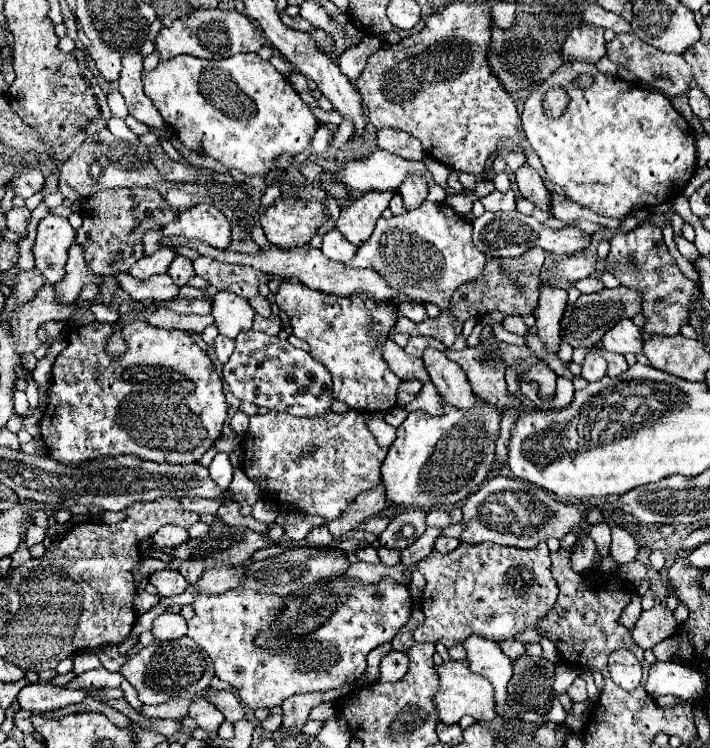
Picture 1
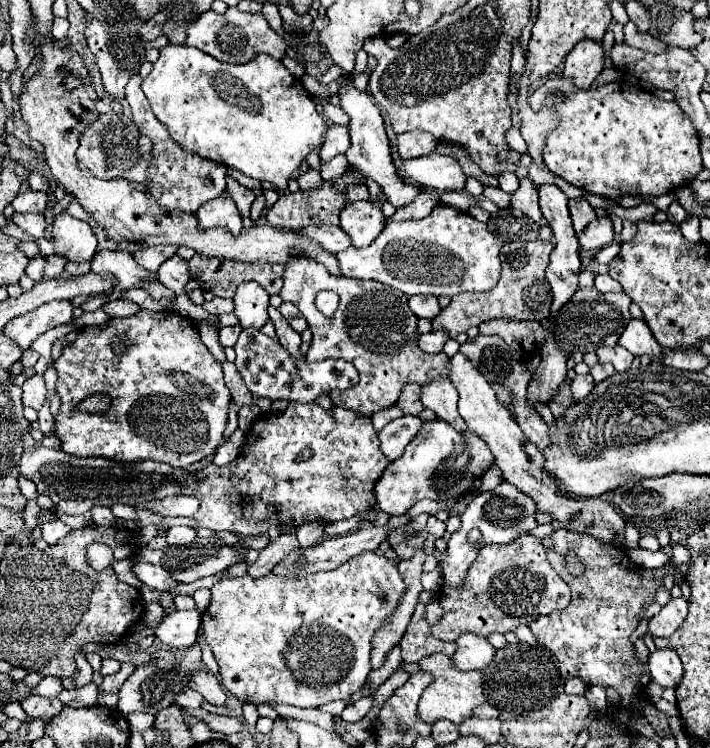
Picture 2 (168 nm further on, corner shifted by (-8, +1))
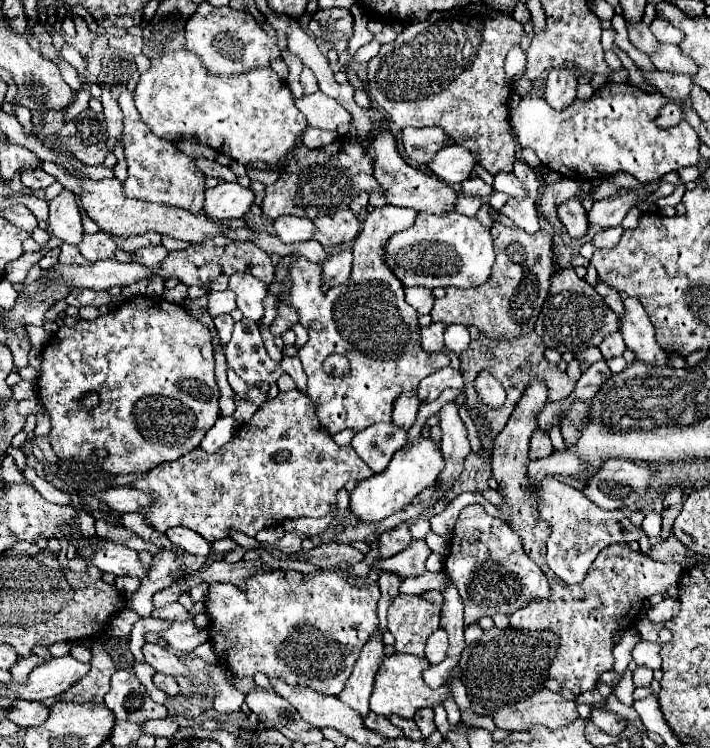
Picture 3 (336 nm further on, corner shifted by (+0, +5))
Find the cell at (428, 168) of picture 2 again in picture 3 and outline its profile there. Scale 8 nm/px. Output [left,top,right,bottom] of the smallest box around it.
[427,145,477,187]

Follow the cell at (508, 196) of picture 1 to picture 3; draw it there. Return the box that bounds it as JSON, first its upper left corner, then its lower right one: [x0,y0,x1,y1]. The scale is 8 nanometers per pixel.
[461,177,493,197]

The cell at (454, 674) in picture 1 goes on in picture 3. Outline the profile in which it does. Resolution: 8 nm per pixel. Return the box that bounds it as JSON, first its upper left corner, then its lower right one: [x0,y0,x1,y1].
[371,653,455,719]

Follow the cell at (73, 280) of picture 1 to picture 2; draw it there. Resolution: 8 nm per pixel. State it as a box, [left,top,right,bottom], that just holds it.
[3,301,73,351]

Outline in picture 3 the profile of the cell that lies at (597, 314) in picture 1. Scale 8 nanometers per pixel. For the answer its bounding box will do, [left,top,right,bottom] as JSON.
[535,267,619,353]

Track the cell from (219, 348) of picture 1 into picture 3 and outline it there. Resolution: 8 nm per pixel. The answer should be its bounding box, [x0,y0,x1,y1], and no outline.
[213,315,233,345]

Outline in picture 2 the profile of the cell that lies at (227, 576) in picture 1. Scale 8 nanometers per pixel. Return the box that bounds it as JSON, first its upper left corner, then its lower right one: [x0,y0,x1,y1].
[249,535,299,579]

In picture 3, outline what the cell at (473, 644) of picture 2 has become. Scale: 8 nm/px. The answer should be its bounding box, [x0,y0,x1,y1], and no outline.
[425,629,449,665]

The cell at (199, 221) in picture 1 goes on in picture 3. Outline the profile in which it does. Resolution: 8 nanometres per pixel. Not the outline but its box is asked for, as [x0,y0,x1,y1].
[203,183,253,219]

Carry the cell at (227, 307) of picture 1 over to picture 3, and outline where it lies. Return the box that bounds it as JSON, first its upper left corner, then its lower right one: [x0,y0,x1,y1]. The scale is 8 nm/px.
[229,273,267,321]

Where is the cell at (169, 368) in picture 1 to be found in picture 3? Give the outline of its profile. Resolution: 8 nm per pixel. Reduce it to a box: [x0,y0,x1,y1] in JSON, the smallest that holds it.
[37,297,219,475]

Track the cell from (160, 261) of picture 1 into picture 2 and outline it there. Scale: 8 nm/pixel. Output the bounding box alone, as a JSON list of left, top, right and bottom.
[133,245,177,271]

